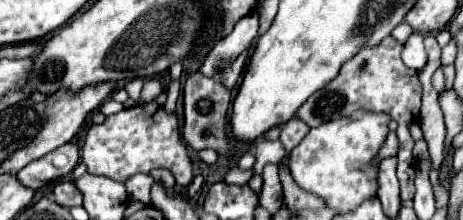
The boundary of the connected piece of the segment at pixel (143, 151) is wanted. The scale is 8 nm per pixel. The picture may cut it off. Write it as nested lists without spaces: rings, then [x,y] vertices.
[[[149,102],[133,108],[125,108],[113,116],[107,116],[103,124],[93,124],[81,148],[81,160],[87,172],[101,174],[125,182],[133,174],[147,174],[153,168],[169,168],[177,184],[187,186],[193,178],[191,160],[187,156],[187,146],[179,136],[179,122],[175,114],[167,114],[163,106]]]

